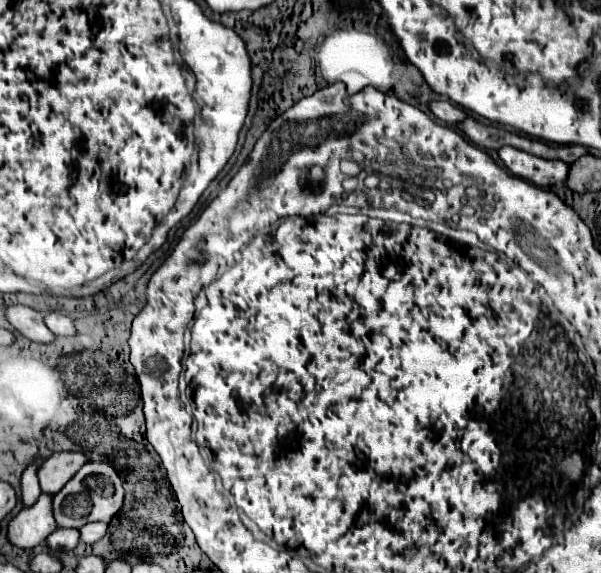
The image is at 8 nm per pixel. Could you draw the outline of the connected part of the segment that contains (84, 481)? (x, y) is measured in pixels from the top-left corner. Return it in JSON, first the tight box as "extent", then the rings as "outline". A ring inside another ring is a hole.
{"extent":[52,462,124,528],"outline":[[[86,462],[52,498],[52,512],[56,518],[58,528],[82,528],[88,522],[110,522],[112,516],[122,508],[124,500],[124,480],[122,476],[110,466],[110,464],[98,464],[98,462]],[[72,508],[82,520],[72,520]]]}

